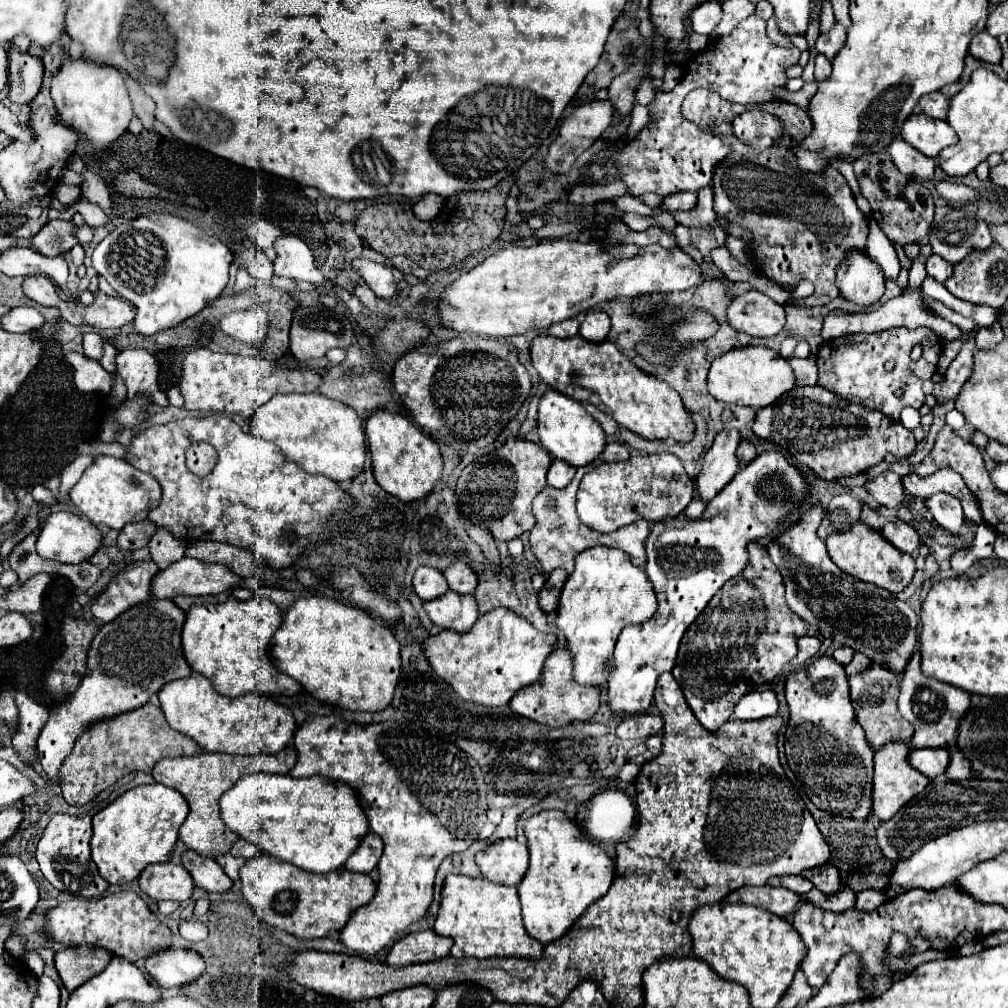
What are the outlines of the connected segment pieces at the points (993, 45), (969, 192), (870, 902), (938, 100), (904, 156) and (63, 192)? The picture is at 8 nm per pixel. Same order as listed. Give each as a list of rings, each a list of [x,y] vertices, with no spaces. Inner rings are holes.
[[[982,30],[970,42],[968,54],[974,56],[976,60],[990,62],[990,64],[998,64],[1000,62],[1000,46],[998,46],[998,40],[994,36],[990,36],[986,30]]]
[[[940,182],[938,184],[940,196],[946,200],[976,200],[980,196],[978,190],[968,188],[968,186],[960,186],[960,184],[950,184],[950,182]]]
[[[862,890],[862,894],[856,894],[856,908],[858,910],[876,910],[880,904],[884,904],[886,896],[878,894],[876,890]]]
[[[942,92],[926,94],[926,98],[922,98],[922,102],[920,102],[920,108],[922,108],[922,112],[926,112],[932,118],[946,120],[946,114],[948,114],[948,108],[950,108],[950,100]]]
[[[900,136],[894,138],[894,144],[890,144],[888,152],[890,152],[892,160],[894,160],[894,166],[902,174],[934,180],[936,160],[934,158],[926,158],[924,154],[918,154],[918,150],[914,150],[910,144],[906,144]]]
[[[60,184],[60,190],[58,190],[56,198],[58,198],[62,204],[70,206],[70,204],[72,204],[72,198],[78,198],[80,194],[82,194],[80,186],[68,186],[68,184]]]

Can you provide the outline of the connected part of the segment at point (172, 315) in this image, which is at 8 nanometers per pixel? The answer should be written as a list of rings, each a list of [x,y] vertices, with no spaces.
[[[150,214],[118,224],[92,252],[94,270],[104,276],[120,296],[136,304],[138,312],[132,324],[138,334],[156,334],[160,330],[174,328],[182,320],[202,312],[226,288],[230,262],[232,252],[226,244],[214,236],[206,236],[198,226],[174,214]]]

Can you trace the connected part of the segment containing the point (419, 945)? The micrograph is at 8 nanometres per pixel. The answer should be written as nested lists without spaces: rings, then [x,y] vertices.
[[[418,930],[398,940],[386,958],[390,966],[408,966],[450,956],[452,938],[440,936],[434,930]]]

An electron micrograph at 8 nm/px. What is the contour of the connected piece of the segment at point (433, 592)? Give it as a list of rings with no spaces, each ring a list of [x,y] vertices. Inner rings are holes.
[[[420,566],[416,572],[414,572],[414,592],[426,602],[426,600],[432,600],[432,598],[438,598],[442,596],[444,592],[448,592],[448,582],[444,578],[444,574],[440,570],[434,570],[434,568],[426,568],[426,566]]]

